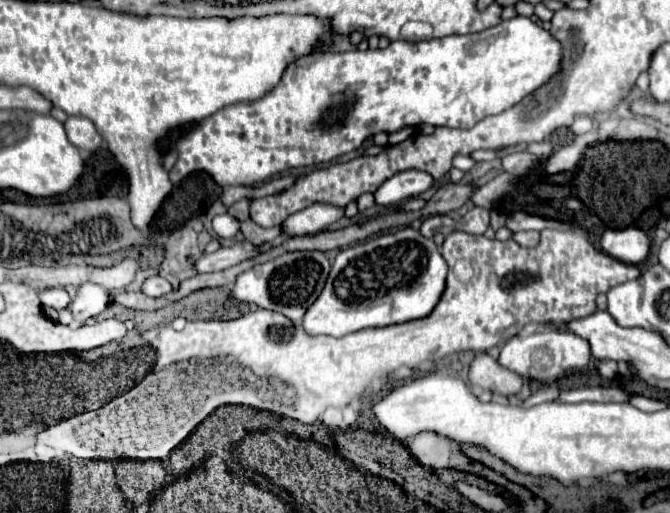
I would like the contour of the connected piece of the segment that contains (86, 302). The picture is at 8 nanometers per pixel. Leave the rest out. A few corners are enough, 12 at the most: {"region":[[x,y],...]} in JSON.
{"region":[[84,283],[72,299],[78,323],[96,317],[110,303],[110,293]]}

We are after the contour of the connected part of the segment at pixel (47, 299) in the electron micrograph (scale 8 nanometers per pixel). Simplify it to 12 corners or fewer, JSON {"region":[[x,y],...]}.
{"region":[[62,287],[38,291],[42,305],[62,309],[70,301]]}

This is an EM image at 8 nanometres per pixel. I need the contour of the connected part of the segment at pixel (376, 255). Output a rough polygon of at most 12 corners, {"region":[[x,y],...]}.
{"region":[[404,227],[336,255],[304,313],[344,337],[424,319],[446,289],[432,239]]}

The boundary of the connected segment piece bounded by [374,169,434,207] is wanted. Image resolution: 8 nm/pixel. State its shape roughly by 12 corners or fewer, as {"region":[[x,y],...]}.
{"region":[[402,171],[374,193],[378,205],[396,205],[432,187],[432,175]]}

